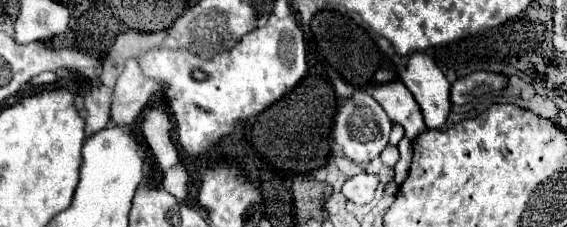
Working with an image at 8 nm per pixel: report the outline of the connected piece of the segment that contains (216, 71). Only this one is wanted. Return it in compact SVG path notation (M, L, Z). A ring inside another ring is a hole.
M268 19L268 25L262 29L254 29L252 33L246 33L232 49L218 53L212 59L200 59L198 55L186 51L186 49L152 49L138 57L138 63L146 77L160 81L166 85L164 97L168 101L168 107L172 109L176 123L178 123L178 135L180 145L190 155L206 153L214 143L218 143L224 133L234 131L234 123L242 119L256 117L266 107L282 99L286 93L290 93L308 73L306 65L306 47L304 47L304 33L298 27L296 19ZM194 71L204 71L206 79L198 81L194 79Z

